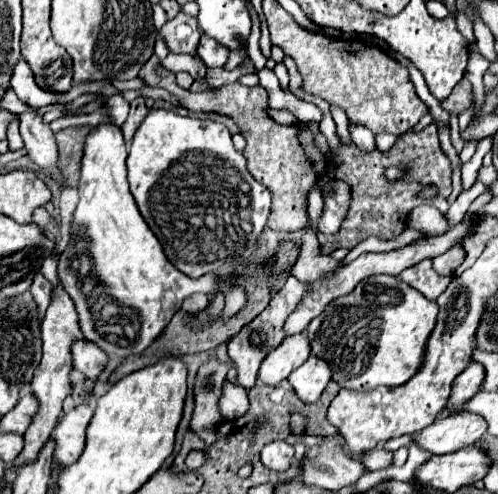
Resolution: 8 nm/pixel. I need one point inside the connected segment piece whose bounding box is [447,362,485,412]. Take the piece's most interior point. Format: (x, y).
(467, 384)

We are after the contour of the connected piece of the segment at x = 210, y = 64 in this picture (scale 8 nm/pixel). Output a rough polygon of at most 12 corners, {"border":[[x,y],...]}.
{"border":[[201,36],[197,56],[207,68],[223,68],[229,50],[213,38]]}

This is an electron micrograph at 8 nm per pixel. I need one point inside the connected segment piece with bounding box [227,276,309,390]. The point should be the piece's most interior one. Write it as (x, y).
(247, 350)

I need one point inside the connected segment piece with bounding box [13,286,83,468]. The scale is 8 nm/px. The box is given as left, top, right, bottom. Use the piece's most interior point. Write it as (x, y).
(59, 328)

